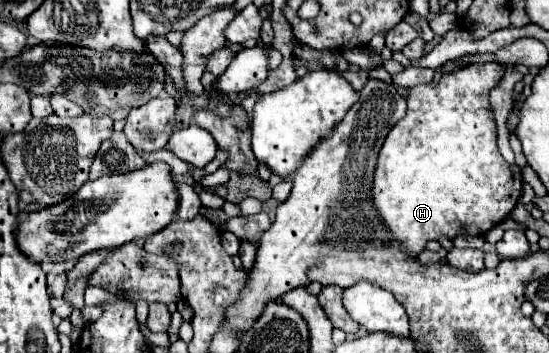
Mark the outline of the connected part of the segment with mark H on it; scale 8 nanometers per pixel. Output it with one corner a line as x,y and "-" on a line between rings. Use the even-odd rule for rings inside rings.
477,62
443,74
437,86
421,84
409,90
407,114
391,128
379,152
373,180
375,208
405,250
419,254
429,240
439,240
441,234
449,238
459,234
487,234
515,208
521,196
523,176
519,166
507,164
497,150
497,124
489,104
489,92
499,84
503,72
505,68
497,62

